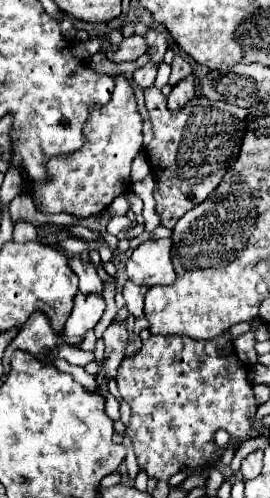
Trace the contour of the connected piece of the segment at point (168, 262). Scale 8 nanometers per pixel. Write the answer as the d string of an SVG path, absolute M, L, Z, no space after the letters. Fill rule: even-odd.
M172 239L144 241L134 249L126 263L126 275L136 285L172 285L176 275L172 269Z

